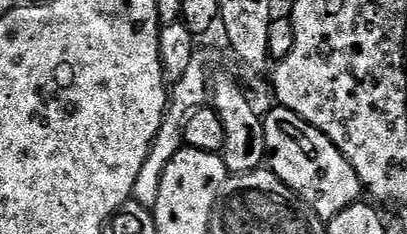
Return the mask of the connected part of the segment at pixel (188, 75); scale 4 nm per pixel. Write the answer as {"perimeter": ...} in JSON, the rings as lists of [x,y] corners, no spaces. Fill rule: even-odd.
{"perimeter":[[[198,50],[193,61],[189,63],[189,67],[182,74],[182,78],[176,80],[171,87],[169,93],[168,108],[164,114],[162,126],[154,138],[150,154],[146,158],[146,162],[142,166],[142,170],[138,173],[138,182],[134,182],[134,190],[132,191],[132,200],[139,207],[153,209],[158,202],[158,189],[162,187],[162,170],[166,170],[166,166],[170,162],[170,158],[177,153],[178,149],[183,147],[183,130],[185,122],[199,108],[207,105],[210,98],[208,89],[208,64],[204,56],[204,52]]]}

